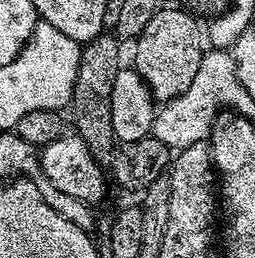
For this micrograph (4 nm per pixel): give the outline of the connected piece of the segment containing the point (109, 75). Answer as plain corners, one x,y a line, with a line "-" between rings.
103,34
81,45
80,66
76,70
76,82
68,105
68,120
74,123
73,131
88,146
92,158
101,166
109,166
116,151
112,130
112,82
120,67
118,61
120,42
115,35

